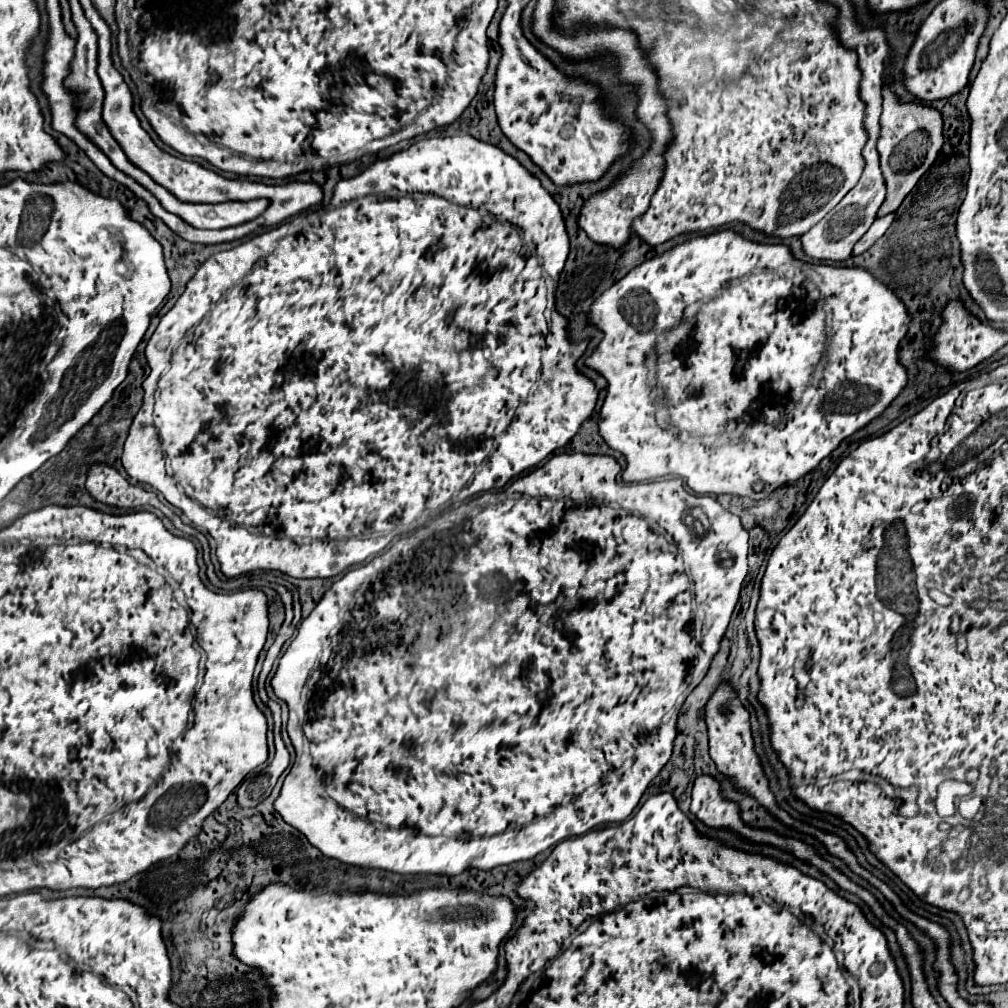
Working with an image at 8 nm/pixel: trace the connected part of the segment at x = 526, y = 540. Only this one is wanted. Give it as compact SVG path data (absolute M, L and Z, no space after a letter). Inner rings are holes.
M554 455L542 467L518 477L506 491L486 491L472 499L461 500L460 507L446 511L430 521L430 525L400 537L388 551L366 565L370 579L358 583L358 589L350 589L350 579L356 583L360 581L360 575L348 571L324 593L306 621L302 621L298 635L280 657L280 665L270 683L276 697L284 699L290 707L288 735L294 743L298 739L296 759L300 761L300 755L304 753L300 747L306 737L312 763L310 767L292 767L284 779L274 809L326 857L356 867L384 869L402 875L434 873L452 877L468 869L494 869L514 861L534 859L538 853L568 837L584 835L600 825L622 823L630 817L650 781L670 759L678 711L690 691L706 675L706 665L710 665L730 623L740 585L748 571L748 533L740 525L740 517L726 511L714 497L684 491L682 479L618 483L618 471L618 461L608 455ZM460 691L468 691L468 699L454 699ZM304 697L306 715L300 723L296 711L302 711L300 701Z

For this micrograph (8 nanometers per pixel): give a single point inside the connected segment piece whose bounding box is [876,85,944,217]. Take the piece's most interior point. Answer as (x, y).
(911, 137)

